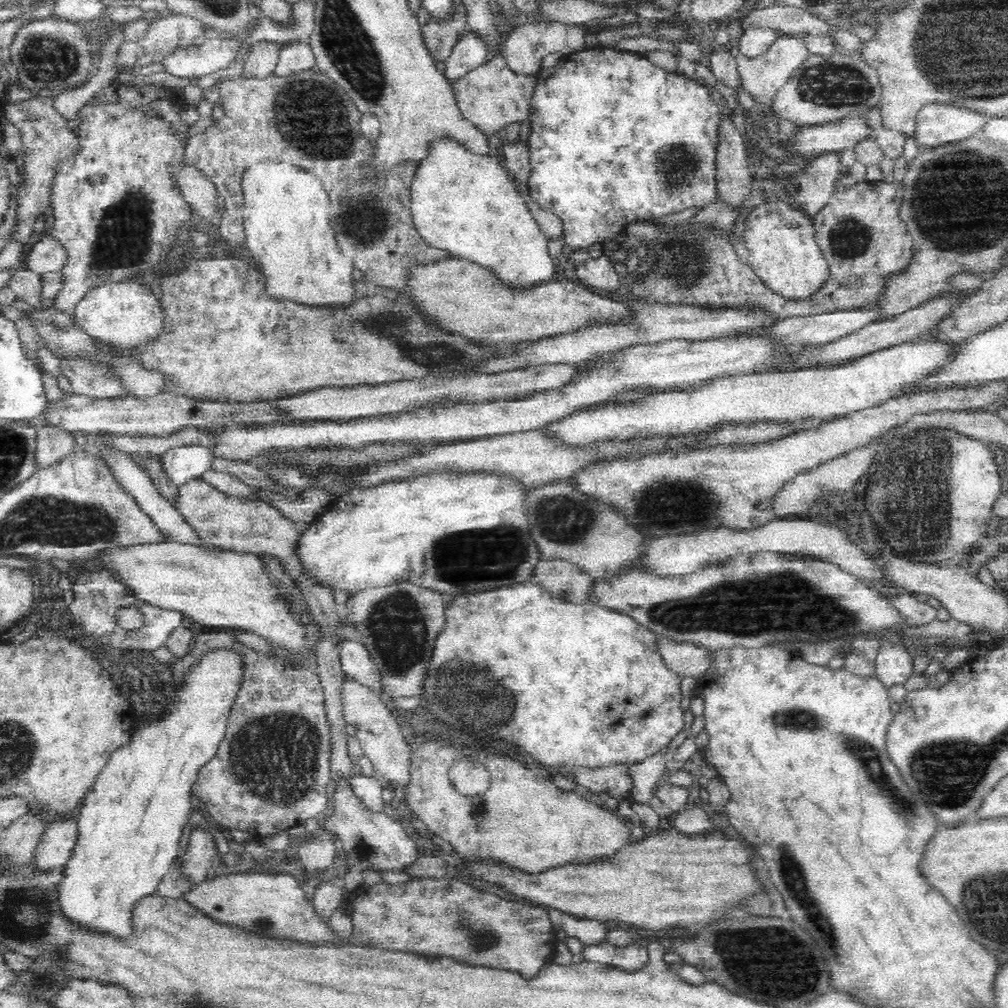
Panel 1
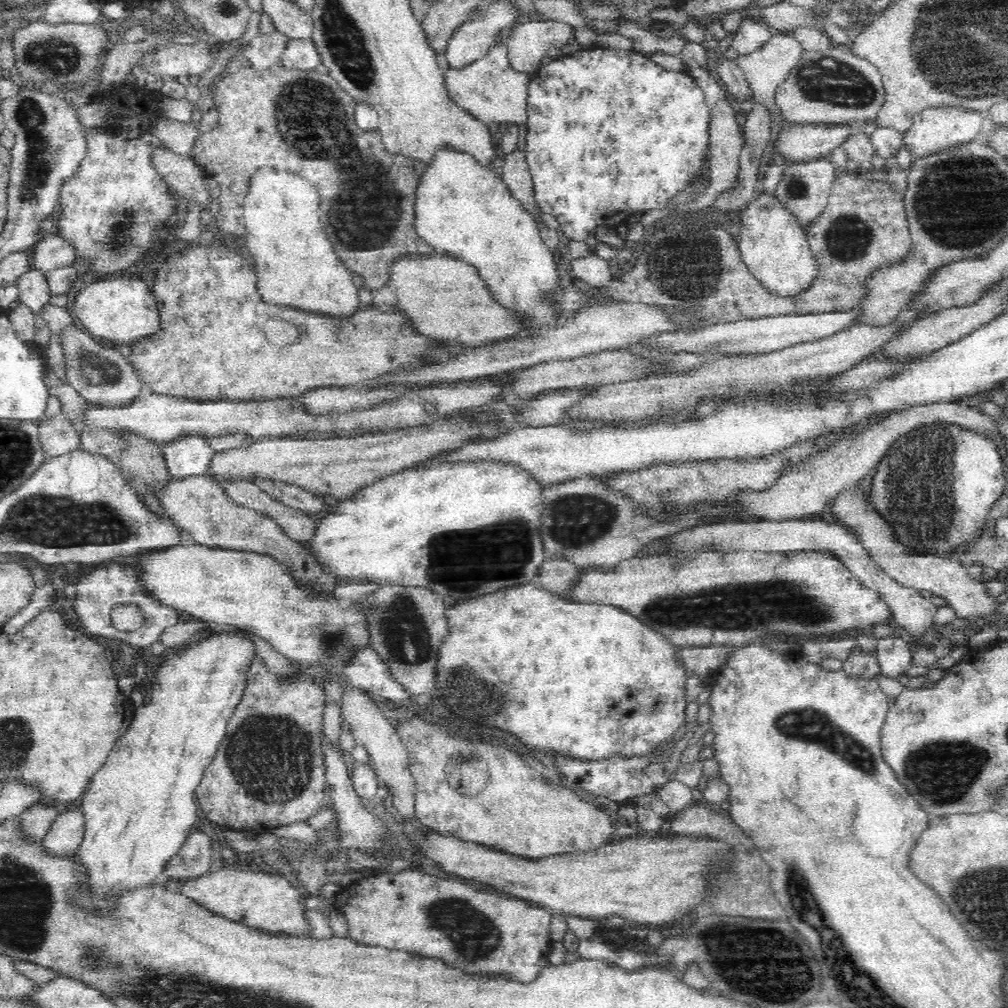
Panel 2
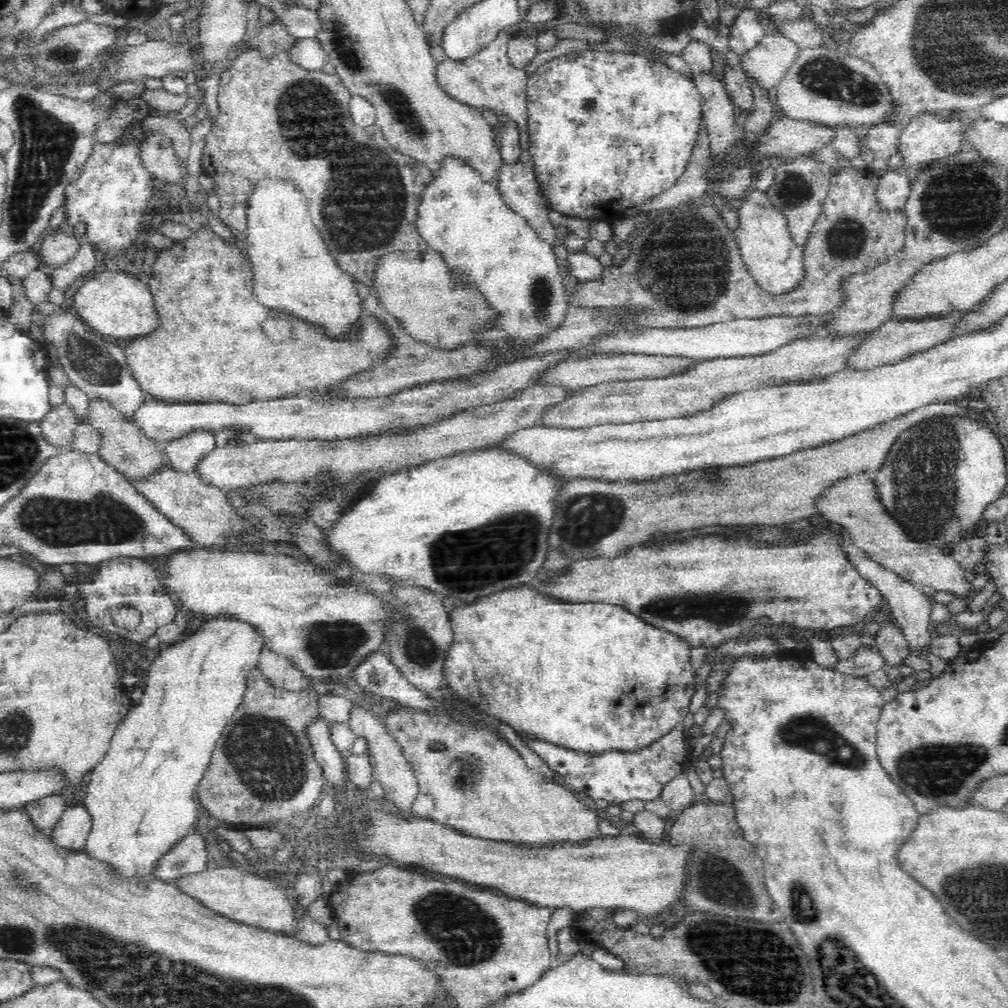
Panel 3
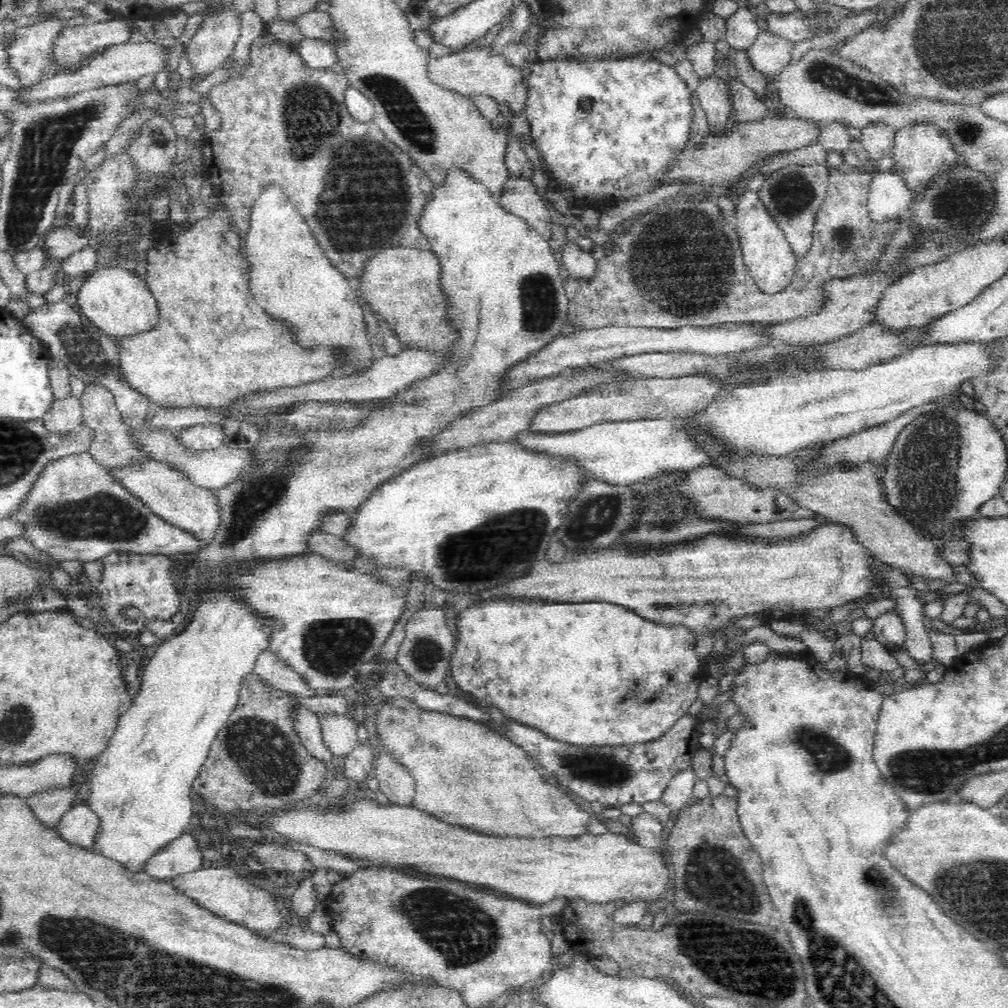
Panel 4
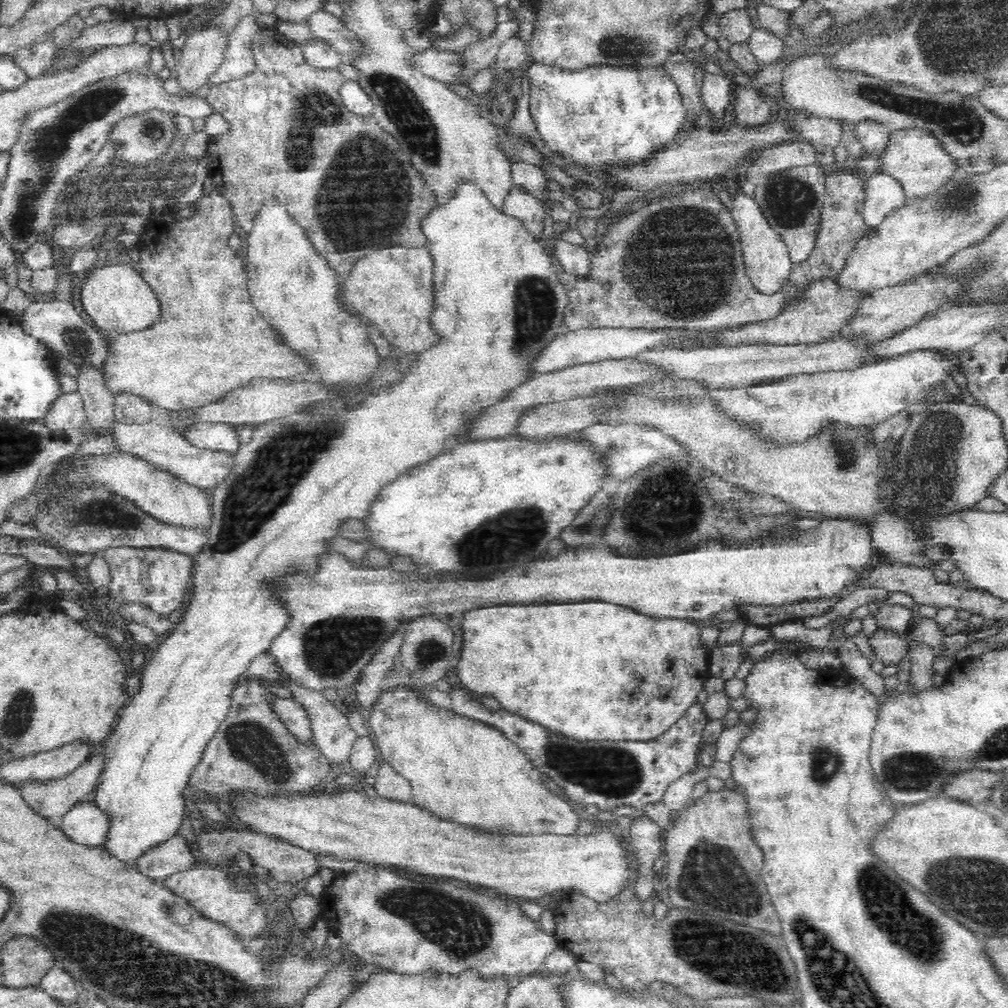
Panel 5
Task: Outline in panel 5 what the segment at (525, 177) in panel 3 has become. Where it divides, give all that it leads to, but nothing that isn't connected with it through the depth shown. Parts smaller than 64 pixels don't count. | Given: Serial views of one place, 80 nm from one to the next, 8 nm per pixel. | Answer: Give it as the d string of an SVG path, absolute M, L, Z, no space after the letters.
M513 184L504 202L503 212L520 221L522 227L526 227L528 234L536 237L542 235L546 210L533 196L525 194L523 188Z

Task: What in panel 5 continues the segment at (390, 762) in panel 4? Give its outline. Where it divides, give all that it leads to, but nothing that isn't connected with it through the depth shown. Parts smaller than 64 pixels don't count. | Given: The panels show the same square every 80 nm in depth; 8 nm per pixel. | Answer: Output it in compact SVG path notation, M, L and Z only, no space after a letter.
M382 761L379 767L374 769L374 773L373 790L376 790L378 795L401 803L411 802L413 794L409 780L394 772L389 763Z

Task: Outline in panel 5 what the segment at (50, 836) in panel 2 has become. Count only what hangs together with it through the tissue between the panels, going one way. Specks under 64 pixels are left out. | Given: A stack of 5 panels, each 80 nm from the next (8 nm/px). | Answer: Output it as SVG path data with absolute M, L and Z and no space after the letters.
M90 800L81 802L62 817L61 829L74 842L104 847L110 834L110 815Z

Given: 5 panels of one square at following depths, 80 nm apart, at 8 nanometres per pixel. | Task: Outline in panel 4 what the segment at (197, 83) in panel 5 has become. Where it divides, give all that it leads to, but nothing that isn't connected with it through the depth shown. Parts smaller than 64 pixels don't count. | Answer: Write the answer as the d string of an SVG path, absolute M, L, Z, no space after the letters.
M234 6L228 10L218 8L198 27L196 33L184 45L184 54L190 62L192 74L188 85L200 83L200 80L224 66L233 51L240 17L236 17Z

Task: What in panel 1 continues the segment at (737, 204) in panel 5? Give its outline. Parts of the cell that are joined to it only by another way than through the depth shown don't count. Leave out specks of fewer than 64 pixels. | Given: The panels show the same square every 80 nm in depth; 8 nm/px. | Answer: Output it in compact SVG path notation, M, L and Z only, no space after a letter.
M764 200L756 208L748 210L748 218L744 224L744 244L748 250L746 262L748 266L763 280L763 283L772 292L782 295L784 299L802 300L814 294L821 287L823 280L826 280L828 267L816 241L814 240L813 220L808 219L798 208L782 200Z

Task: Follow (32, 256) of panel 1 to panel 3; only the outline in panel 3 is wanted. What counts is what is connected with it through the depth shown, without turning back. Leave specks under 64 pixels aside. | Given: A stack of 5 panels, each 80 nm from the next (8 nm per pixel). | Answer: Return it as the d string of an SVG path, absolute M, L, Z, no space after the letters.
M46 233L36 249L40 259L45 264L45 269L51 270L68 262L80 248L80 242L75 235Z

